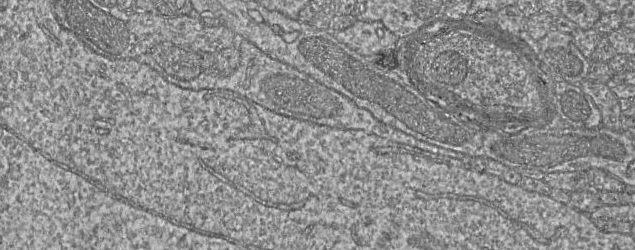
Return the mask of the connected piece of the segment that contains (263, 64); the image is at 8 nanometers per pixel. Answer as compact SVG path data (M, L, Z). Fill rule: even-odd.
M238 38L237 47L240 52L240 62L236 70L230 75L223 76L214 70L203 70L192 80L181 80L169 75L153 58L150 52L136 58L159 73L167 82L183 89L225 89L236 92L249 100L283 116L311 122L317 125L328 126L340 130L357 130L375 135L388 141L400 143L439 156L447 156L460 161L464 153L446 149L407 134L397 128L377 120L368 110L358 107L352 100L339 92L324 86L304 72L273 59L262 52L253 43Z

